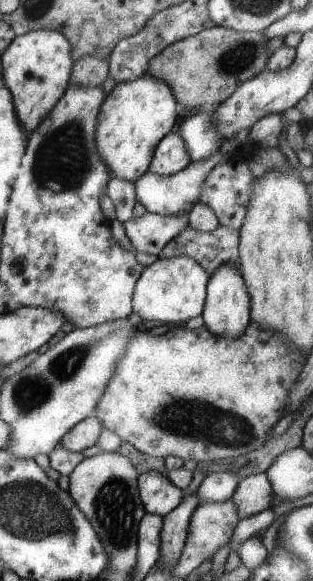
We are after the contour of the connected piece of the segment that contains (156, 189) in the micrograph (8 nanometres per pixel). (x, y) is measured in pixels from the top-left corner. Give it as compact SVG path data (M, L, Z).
M224 139L224 144L217 150L213 156L209 156L207 160L203 158L201 162L191 161L181 172L171 176L159 176L153 172L147 172L139 181L135 181L136 198L145 206L146 212L157 213L161 216L183 216L183 212L187 212L197 202L197 196L203 188L203 182L207 178L207 174L217 168L217 164L229 160L231 154L237 151L241 144L235 140Z

